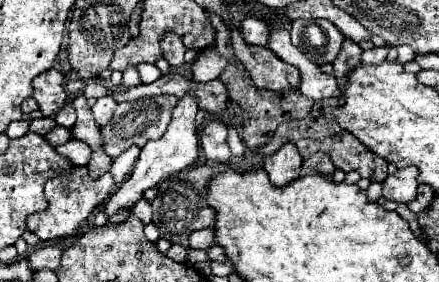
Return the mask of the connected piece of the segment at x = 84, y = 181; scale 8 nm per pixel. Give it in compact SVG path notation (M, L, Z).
M73 167L69 175L57 175L53 179L49 179L45 185L45 197L49 201L49 207L41 213L29 215L27 217L27 229L33 231L43 241L63 239L63 237L73 235L75 229L93 213L93 209L109 197L113 185L115 185L115 181L113 181L111 173L93 181L87 175L87 167Z

